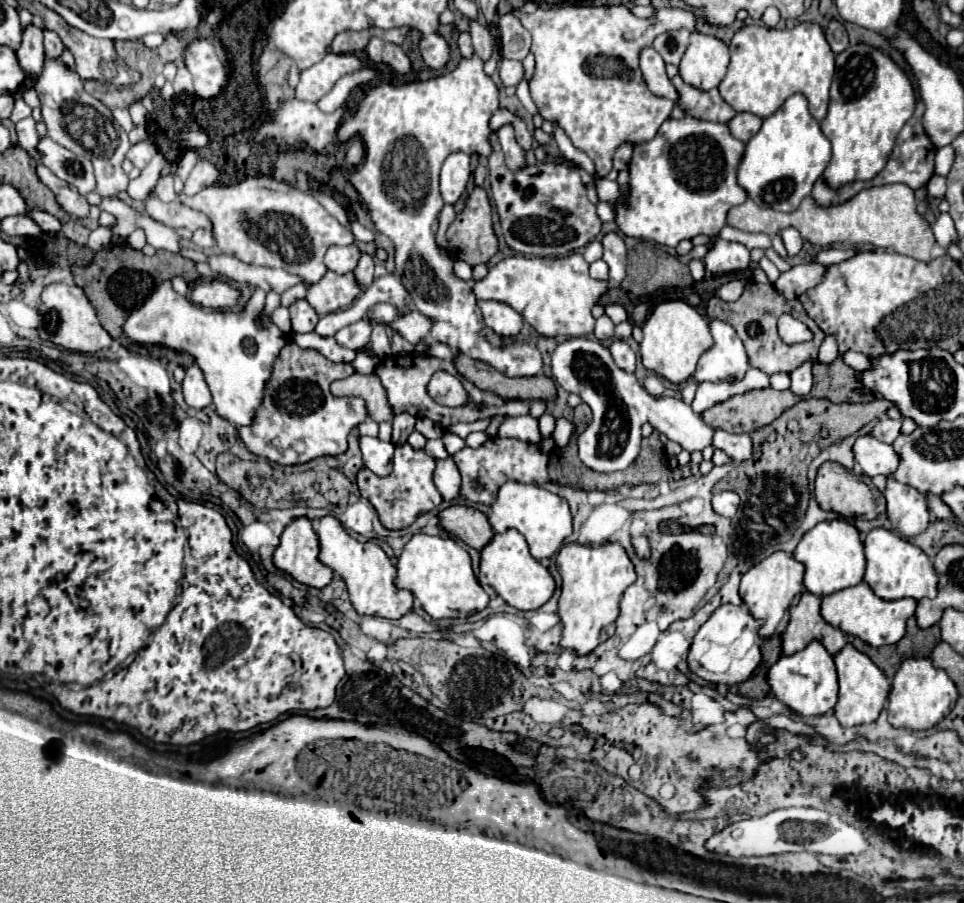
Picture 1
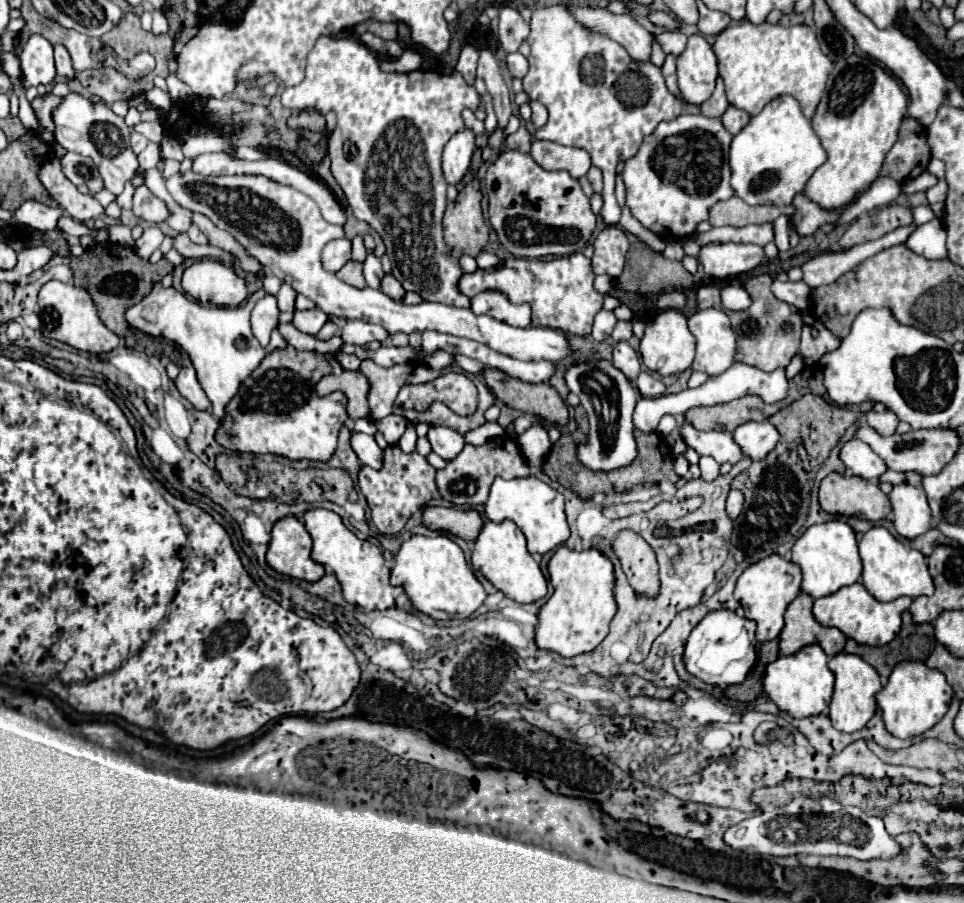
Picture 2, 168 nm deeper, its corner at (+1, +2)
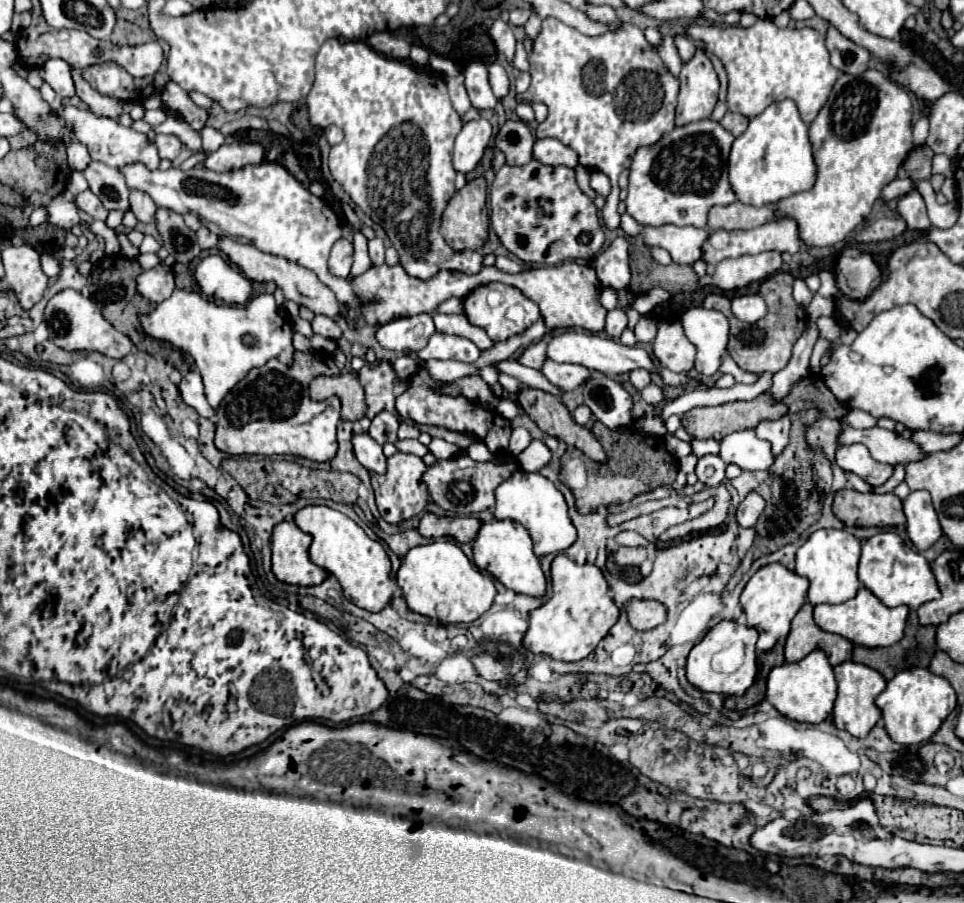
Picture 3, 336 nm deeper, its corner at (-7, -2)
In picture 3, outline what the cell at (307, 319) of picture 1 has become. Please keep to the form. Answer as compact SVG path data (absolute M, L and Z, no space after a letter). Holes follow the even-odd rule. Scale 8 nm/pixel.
M323 314L315 316L313 322L311 322L311 326L313 326L313 332L319 334L319 336L333 338L333 340L339 340L339 338L341 338L341 328L339 328L339 324L337 324L333 318L329 318L329 316L323 316Z

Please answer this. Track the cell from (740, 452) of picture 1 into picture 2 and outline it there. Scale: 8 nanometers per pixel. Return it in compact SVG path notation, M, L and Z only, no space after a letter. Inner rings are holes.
M769 420L745 422L733 432L733 436L735 442L743 448L743 454L749 456L751 460L765 458L781 438L777 428Z

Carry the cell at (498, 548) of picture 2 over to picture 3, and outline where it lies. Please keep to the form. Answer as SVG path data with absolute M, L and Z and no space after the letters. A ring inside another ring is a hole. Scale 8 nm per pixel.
M497 520L493 524L483 524L473 542L473 560L479 570L483 570L483 566L487 566L487 572L495 580L499 580L505 588L509 588L517 594L541 598L547 592L547 582L545 582L545 574L541 570L539 558L531 550L531 536L519 522Z

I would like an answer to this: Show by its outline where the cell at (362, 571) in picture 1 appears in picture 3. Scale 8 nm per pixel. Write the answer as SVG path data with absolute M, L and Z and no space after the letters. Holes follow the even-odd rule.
M327 506L301 508L295 514L295 524L313 538L309 548L311 562L333 574L339 580L343 594L351 602L369 612L381 612L391 604L391 598L397 592L397 584L391 576L391 560L381 542L371 540L349 516Z

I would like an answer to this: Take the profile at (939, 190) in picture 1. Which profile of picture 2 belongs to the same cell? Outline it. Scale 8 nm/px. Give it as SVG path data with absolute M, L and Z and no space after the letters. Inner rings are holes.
M939 180L933 188L927 190L927 200L929 200L929 204L943 202L945 196L947 196L947 182L945 182L945 180Z

